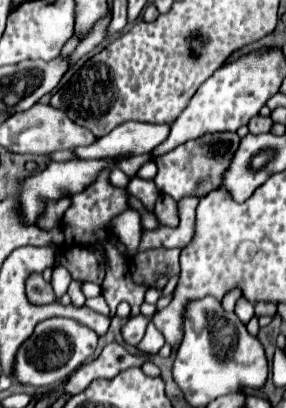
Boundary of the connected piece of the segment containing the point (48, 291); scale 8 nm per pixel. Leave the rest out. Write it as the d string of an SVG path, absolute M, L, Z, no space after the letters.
M32 274L28 278L26 294L28 294L28 300L34 304L52 304L56 300L52 286L48 282L44 282L44 278L40 274Z

